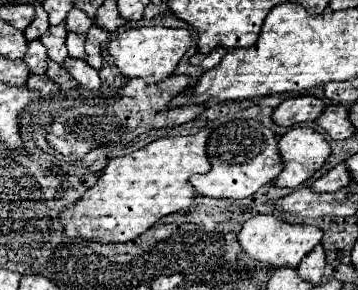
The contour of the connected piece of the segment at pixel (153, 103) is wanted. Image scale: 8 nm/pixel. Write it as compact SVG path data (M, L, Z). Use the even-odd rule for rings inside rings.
M171 76L159 84L145 84L143 80L127 80L127 84L119 90L119 100L115 100L115 104L111 106L85 104L71 110L63 110L47 128L47 140L63 156L69 156L71 160L79 160L93 148L127 144L139 134L149 132L153 128L171 128L191 122L201 112L207 110L207 104L187 104L175 108L169 106L169 102L177 94L189 88L191 88L191 76Z

